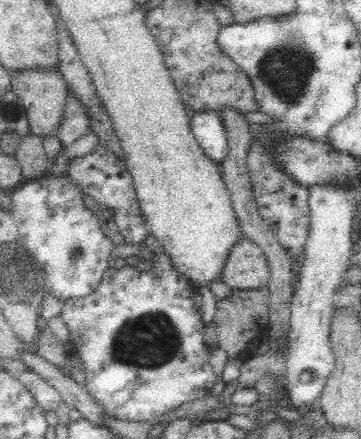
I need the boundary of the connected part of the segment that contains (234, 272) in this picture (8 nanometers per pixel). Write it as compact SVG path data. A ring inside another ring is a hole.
M240 238L230 250L221 281L230 288L260 289L267 287L270 279L268 262L259 245Z

